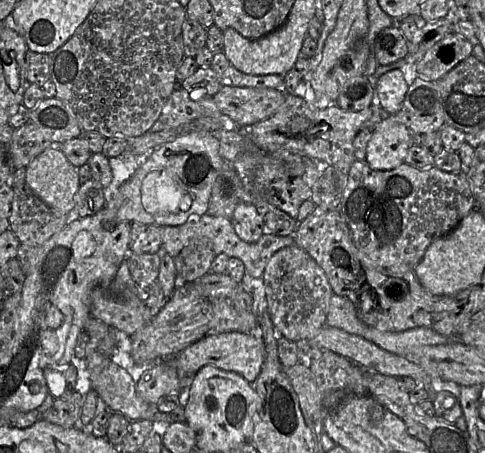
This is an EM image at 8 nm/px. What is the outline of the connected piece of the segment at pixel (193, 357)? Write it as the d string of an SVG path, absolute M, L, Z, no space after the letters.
M237 331L206 335L166 361L175 367L178 376L188 387L191 377L205 365L214 365L220 369L238 373L249 383L253 383L265 361L264 342L261 335L255 336Z

